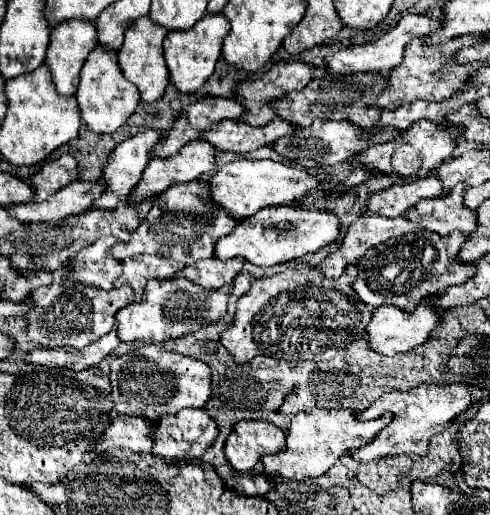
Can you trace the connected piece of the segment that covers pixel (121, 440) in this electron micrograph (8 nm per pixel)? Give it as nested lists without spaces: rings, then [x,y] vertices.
[[[114,413],[110,425],[100,437],[100,443],[96,443],[92,451],[100,453],[110,447],[120,447],[130,449],[134,453],[152,453],[152,427],[152,419]]]

